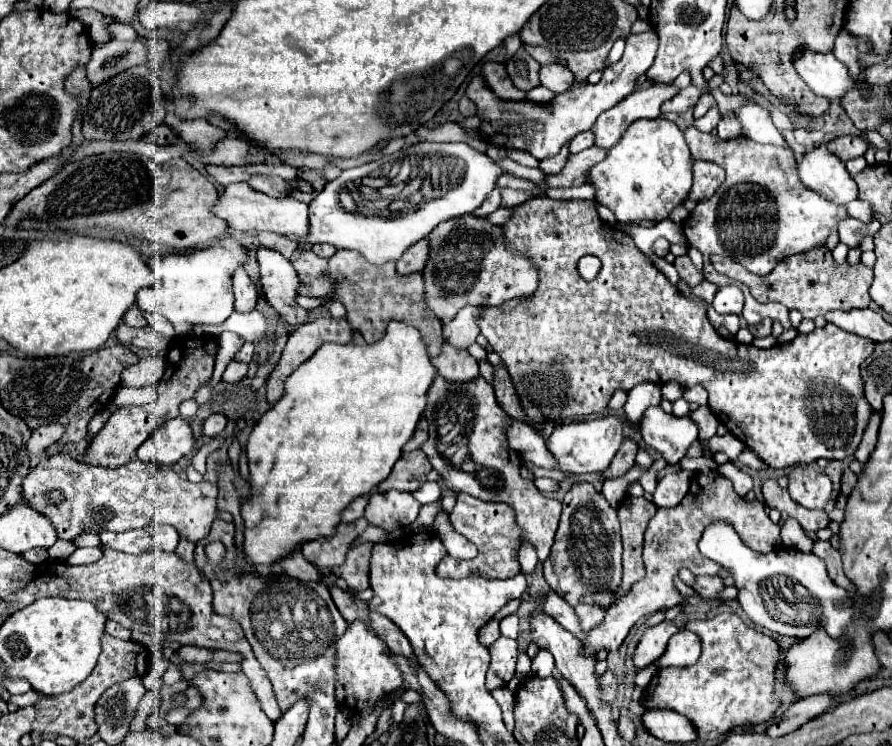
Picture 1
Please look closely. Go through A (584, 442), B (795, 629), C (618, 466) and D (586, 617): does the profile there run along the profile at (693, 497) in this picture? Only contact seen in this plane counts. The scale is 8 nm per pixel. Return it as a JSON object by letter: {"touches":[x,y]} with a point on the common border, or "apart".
{"A":"apart","B":{"touches":[738,536]},"C":"apart","D":{"touches":[598,624]}}

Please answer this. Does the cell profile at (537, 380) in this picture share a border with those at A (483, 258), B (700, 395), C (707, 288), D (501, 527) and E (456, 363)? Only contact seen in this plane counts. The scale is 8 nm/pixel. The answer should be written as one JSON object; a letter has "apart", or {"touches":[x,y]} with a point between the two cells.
{"A":{"touches":[525,257]},"B":{"touches":[703,387]},"C":{"touches":[703,299]},"D":"apart","E":"apart"}

